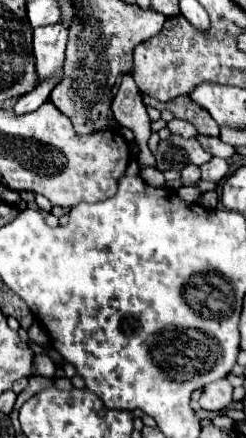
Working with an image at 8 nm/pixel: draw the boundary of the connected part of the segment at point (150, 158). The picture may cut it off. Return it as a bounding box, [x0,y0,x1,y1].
[113,75,156,167]

